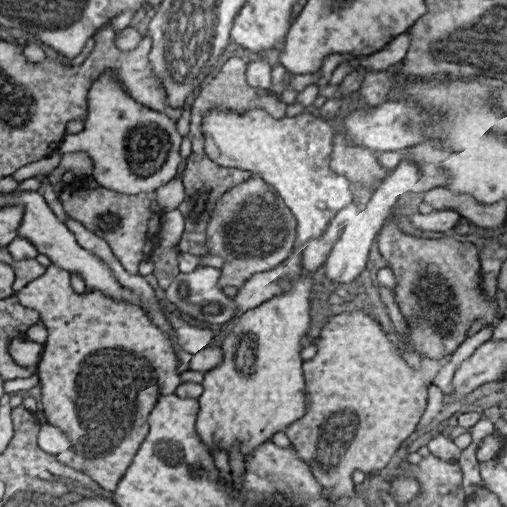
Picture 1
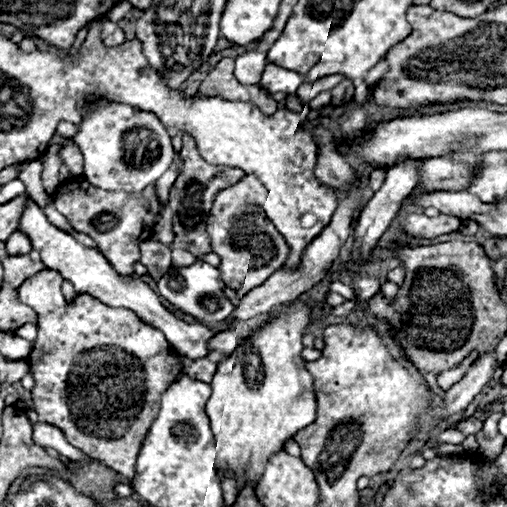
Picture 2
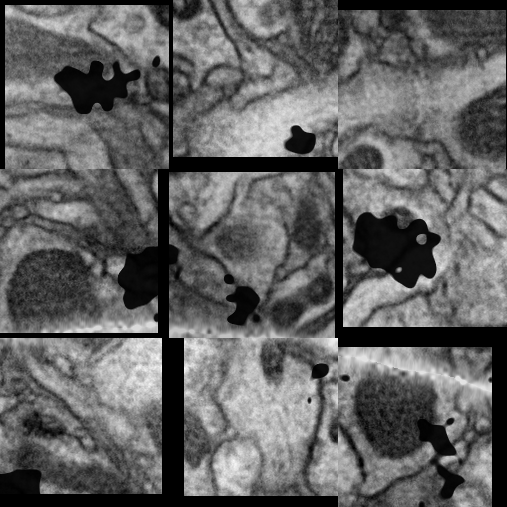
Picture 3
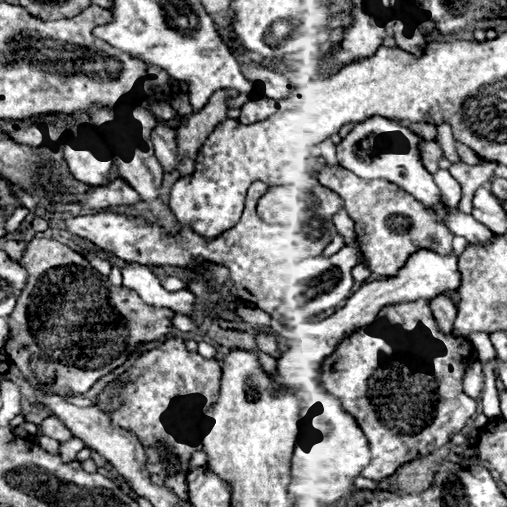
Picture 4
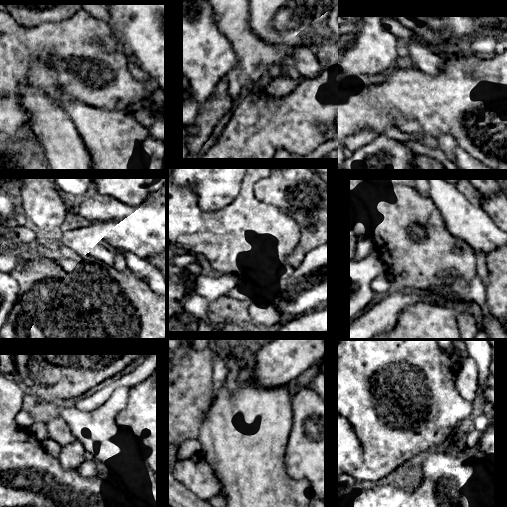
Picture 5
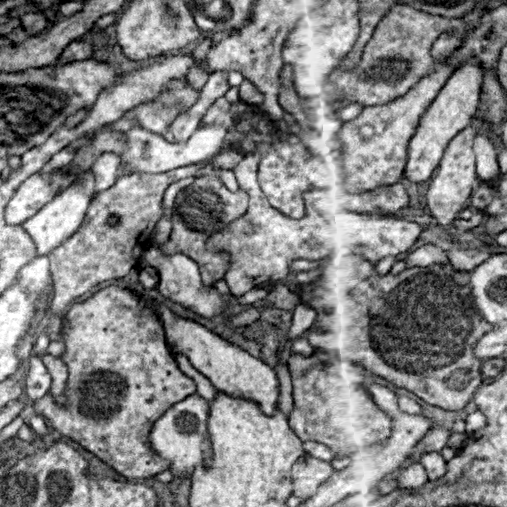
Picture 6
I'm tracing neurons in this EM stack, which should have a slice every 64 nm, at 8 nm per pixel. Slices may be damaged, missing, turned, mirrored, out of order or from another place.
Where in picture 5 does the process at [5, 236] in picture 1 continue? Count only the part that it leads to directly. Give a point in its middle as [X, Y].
[498, 207]

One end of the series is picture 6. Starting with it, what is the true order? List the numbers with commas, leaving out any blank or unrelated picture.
6, 5, 4, 3, 2, 1

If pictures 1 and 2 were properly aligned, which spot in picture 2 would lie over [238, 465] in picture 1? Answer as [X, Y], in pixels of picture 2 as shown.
[246, 468]

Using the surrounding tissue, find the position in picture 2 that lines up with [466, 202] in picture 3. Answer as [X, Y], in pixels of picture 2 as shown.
[39, 204]

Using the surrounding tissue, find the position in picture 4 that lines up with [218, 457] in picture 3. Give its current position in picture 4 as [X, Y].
[196, 476]

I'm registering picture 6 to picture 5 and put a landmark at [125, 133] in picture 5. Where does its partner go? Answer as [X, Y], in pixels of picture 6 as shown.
[365, 128]

